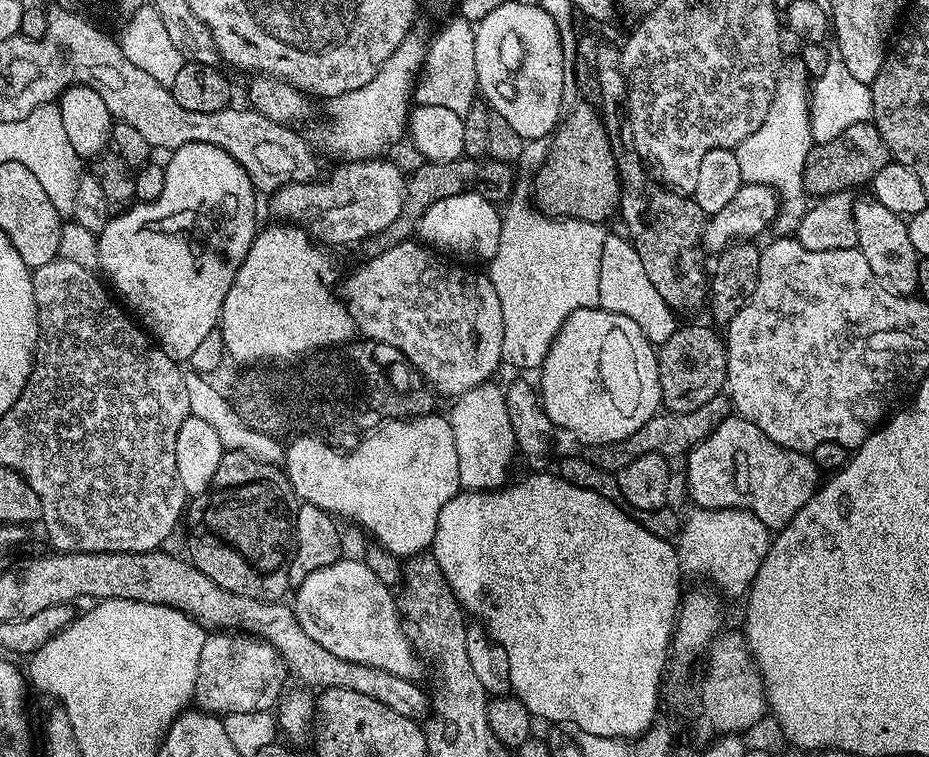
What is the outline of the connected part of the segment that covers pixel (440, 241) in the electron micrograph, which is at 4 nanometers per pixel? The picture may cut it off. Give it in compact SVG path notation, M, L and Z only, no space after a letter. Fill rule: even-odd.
M454 194L454 198L442 198L442 202L434 202L434 206L425 210L418 225L418 236L427 247L445 257L459 258L464 262L489 262L497 253L502 231L501 215L501 209L484 196Z

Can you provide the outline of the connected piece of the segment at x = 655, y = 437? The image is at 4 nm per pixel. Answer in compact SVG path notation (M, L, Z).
M721 394L710 398L710 402L698 406L698 410L689 412L661 411L659 414L651 416L642 426L638 426L638 430L634 430L634 434L630 434L630 438L622 438L618 442L602 442L591 445L587 449L586 455L591 464L598 466L598 470L606 470L613 474L630 466L630 462L634 462L634 458L638 458L642 454L653 452L665 458L673 458L672 456L680 458L689 453L696 444L706 439L729 415L729 397Z

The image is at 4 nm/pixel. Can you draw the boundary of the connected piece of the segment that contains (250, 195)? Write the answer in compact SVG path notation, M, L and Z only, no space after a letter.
M190 142L179 150L173 151L169 156L172 157L166 160L164 164L166 186L162 186L162 194L158 194L158 198L154 202L149 204L136 202L127 210L121 211L117 215L120 217L117 220L115 217L114 220L114 228L116 224L116 240L98 239L99 271L103 273L106 280L106 275L108 275L109 281L107 280L107 283L111 285L114 292L114 287L116 287L117 293L115 292L115 295L117 297L124 296L125 301L123 300L123 303L130 309L131 315L151 333L157 345L188 344L187 346L195 346L205 340L206 334L217 331L222 302L224 301L223 296L230 294L230 286L234 282L234 274L238 274L238 266L242 266L242 262L246 262L246 254L250 243L248 224L252 224L256 220L256 199L258 199L258 196L253 189L250 178L246 174L246 170L242 170L242 166L238 162L229 160L228 155L225 152L221 152L218 146L210 146L206 142Z

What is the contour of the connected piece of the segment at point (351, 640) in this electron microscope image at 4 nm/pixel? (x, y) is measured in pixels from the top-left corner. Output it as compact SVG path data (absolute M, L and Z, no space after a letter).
M341 558L310 574L295 589L294 611L302 630L334 658L386 670L406 680L417 679L421 657L408 638L393 589L378 580L363 559Z

